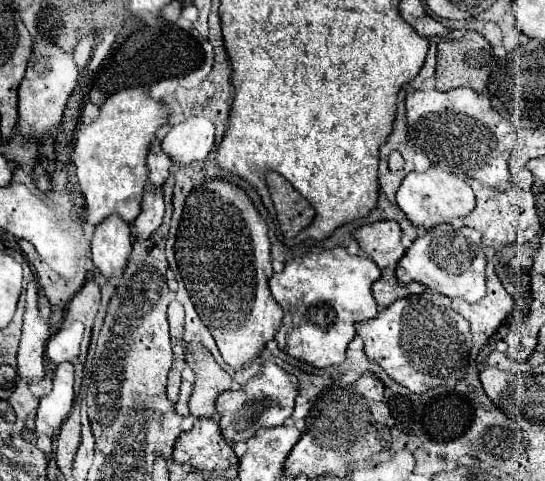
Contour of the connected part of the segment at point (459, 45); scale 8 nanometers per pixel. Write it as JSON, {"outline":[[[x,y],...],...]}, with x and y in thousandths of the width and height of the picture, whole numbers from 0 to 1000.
{"outline":[[[857,64],[846,81],[835,81],[835,85],[806,85],[802,185],[824,189],[835,181],[861,181],[861,185],[883,193],[890,185],[897,152],[908,135],[912,135],[912,127],[901,106],[901,94],[875,64]]]}

